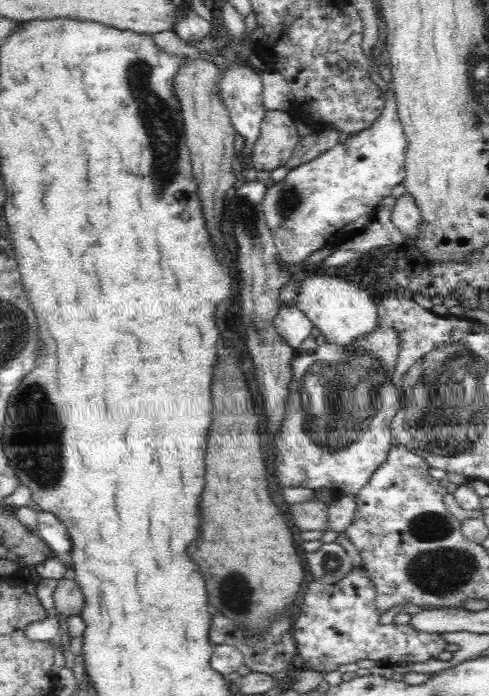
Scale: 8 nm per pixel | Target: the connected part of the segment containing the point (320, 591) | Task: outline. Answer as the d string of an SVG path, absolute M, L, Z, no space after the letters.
M353 565L352 570L336 584L327 584L323 580L312 580L304 589L304 604L295 619L294 640L297 653L312 666L314 671L320 673L332 672L342 664L352 664L358 660L374 660L380 665L398 666L402 662L428 662L438 660L438 656L448 648L448 639L444 639L442 633L429 633L418 631L410 624L397 625L392 622L389 625L380 624L380 617L376 605L375 585L370 581L368 572L360 565Z

